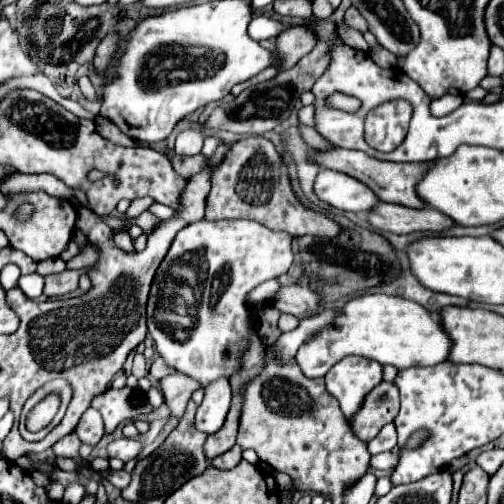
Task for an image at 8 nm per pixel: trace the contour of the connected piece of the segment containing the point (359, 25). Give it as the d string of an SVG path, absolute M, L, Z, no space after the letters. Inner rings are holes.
M350 7L350 9L346 11L344 23L346 23L350 29L356 29L356 31L360 31L360 33L366 33L366 31L368 31L366 19L364 19L364 17L358 13L358 9L354 9L354 7Z

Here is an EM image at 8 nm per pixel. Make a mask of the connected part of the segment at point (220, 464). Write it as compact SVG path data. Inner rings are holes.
M234 445L230 451L226 451L226 453L218 455L218 457L214 457L214 459L210 459L210 465L216 467L216 469L232 469L232 467L238 465L240 459L242 459L242 449L238 445Z

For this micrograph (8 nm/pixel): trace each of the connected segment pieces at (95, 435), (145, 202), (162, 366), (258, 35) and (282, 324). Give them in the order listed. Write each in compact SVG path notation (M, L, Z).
M90 407L90 409L82 415L82 419L80 419L80 423L78 423L78 427L76 427L76 435L80 437L82 443L96 445L96 443L102 439L102 435L104 435L102 415L100 415L96 409Z
M150 197L133 200L126 212L127 219L138 217L142 212L146 211L152 203L154 203L154 200Z
M158 356L153 361L149 370L150 375L152 375L152 377L156 377L157 380L161 380L166 377L166 375L170 375L174 372L175 369L172 369L172 367L168 367L165 361L162 361L162 358L160 356Z
M260 15L260 17L254 17L250 21L250 27L248 27L248 35L254 39L254 41L264 41L264 39L270 39L274 35L280 35L282 31L286 29L284 23L278 23L266 15Z
M282 313L280 315L280 321L278 321L278 329L280 331L292 331L292 329L296 329L298 327L298 323L300 323L300 319L298 317L294 317L294 315L290 315L290 313Z

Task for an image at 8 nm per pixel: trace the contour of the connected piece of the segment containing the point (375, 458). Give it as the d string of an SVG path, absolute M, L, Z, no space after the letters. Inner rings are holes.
M392 453L372 455L370 467L372 469L392 469L392 467L396 467L396 461L398 461L398 455L392 455Z

